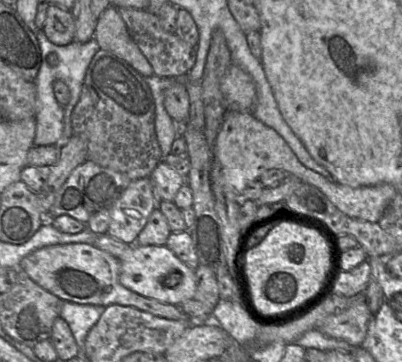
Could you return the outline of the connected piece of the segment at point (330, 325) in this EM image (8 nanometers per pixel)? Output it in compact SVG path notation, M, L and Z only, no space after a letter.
M357 302L346 310L327 317L320 331L352 346L361 346L367 334L369 320L370 309L367 302Z

